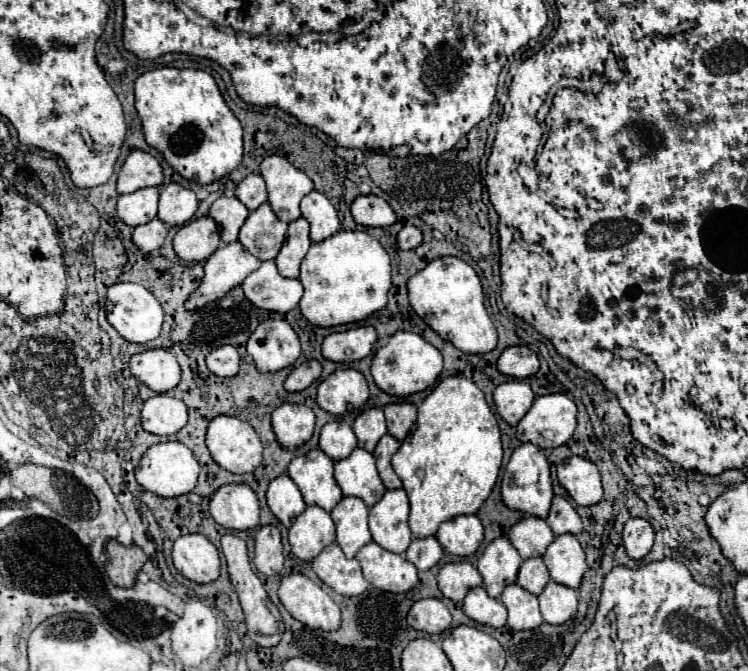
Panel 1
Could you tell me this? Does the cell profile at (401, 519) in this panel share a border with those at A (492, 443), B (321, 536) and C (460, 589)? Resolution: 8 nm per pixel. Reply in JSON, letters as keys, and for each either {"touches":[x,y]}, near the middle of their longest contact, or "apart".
{"A":{"touches":[409,512]},"B":"apart","C":"apart"}

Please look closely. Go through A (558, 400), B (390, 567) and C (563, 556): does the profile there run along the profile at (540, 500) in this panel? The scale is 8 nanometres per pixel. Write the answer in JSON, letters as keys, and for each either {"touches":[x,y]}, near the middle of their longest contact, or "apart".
{"A":{"touches":[534,444]},"B":"apart","C":"apart"}

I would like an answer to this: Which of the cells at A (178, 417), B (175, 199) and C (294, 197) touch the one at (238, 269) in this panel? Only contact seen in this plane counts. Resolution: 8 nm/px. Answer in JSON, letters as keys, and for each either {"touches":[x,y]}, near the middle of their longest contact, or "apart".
{"A":"apart","B":"apart","C":"apart"}

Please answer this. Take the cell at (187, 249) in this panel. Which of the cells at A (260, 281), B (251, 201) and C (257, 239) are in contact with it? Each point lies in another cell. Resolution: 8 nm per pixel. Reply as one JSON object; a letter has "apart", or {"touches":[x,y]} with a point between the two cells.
{"A":"apart","B":"apart","C":"apart"}

